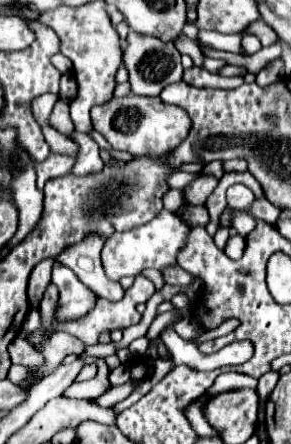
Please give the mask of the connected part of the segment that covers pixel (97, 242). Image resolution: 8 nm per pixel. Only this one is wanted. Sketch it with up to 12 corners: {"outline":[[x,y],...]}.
{"outline":[[88,233],[55,261],[96,295],[118,301],[120,283],[106,277],[104,237]]}

